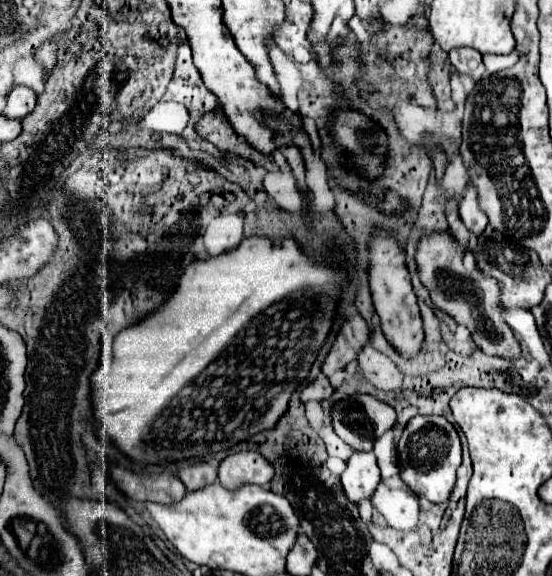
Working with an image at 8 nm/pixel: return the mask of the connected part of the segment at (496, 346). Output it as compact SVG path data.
M449 232L445 234L431 234L423 236L417 246L417 264L421 282L431 292L433 304L453 316L457 324L465 324L471 330L475 344L489 356L503 356L503 358L517 358L521 354L519 342L515 340L511 328L501 316L499 304L499 286L493 278L483 276L481 270L467 272L463 268L463 248L453 240Z

